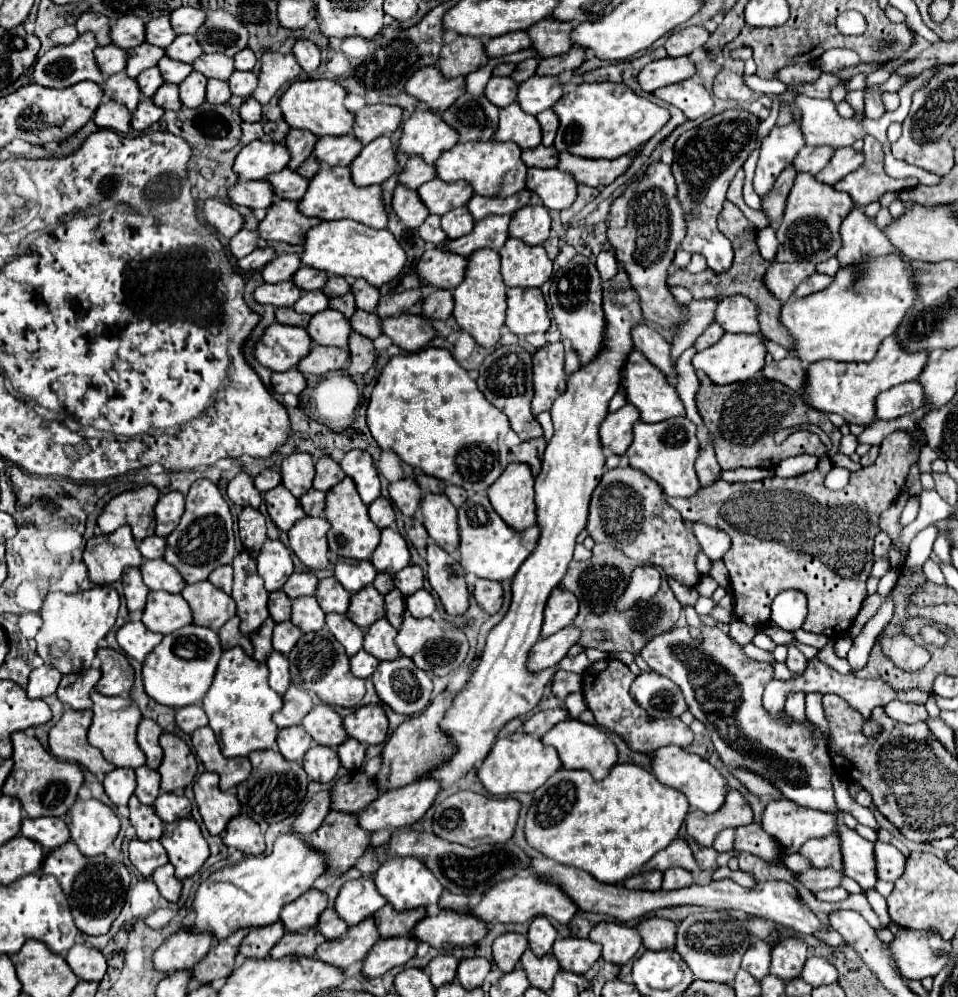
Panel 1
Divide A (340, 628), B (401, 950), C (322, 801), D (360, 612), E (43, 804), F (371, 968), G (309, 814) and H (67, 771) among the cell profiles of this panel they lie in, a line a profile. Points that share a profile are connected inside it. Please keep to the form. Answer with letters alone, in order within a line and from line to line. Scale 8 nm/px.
A
B F
C G
D
E H

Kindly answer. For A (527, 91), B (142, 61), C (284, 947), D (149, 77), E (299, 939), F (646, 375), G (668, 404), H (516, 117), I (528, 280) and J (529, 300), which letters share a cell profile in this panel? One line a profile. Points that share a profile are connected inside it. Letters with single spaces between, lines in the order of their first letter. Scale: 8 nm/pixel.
A
B
C E
D
F G
H
I
J

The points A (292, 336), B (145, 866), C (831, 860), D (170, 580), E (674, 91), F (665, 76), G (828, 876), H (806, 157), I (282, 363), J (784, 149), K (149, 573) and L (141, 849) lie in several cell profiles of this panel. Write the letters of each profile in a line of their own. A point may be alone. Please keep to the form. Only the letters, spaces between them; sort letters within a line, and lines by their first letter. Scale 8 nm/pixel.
A I
B L
C
D K
E
F
G
H
J

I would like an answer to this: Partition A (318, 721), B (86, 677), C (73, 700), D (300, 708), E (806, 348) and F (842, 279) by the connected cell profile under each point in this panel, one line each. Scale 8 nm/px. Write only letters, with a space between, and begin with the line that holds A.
A
B C
D
E F

